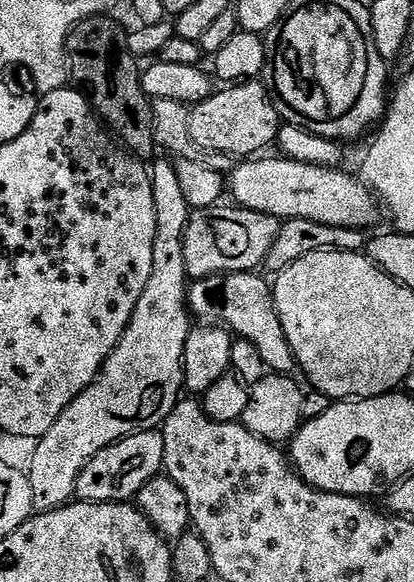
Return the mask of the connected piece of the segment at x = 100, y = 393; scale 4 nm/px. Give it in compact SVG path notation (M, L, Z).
M160 160L150 168L156 219L154 266L150 266L150 282L146 282L146 290L142 290L142 298L138 298L138 306L134 306L134 314L118 346L106 358L94 382L90 382L90 386L86 386L86 390L82 390L82 394L78 394L78 398L74 398L74 402L70 402L70 406L62 410L58 422L50 426L48 433L35 441L33 448L36 449L32 452L32 461L26 467L26 475L32 491L32 506L36 512L52 512L64 507L76 496L76 483L89 460L93 460L102 449L117 444L127 436L133 436L135 432L159 429L170 410L174 410L181 399L184 388L184 351L190 331L190 309L186 301L190 277L184 254L184 231L188 225L190 209L186 194L182 194L182 186L178 183L175 163L168 160Z

